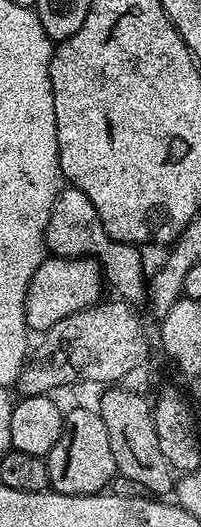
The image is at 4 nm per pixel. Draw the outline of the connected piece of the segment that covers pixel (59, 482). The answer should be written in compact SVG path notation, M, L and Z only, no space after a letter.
M77 409L64 414L62 435L45 457L52 490L67 496L87 496L104 492L117 474L104 419L94 409Z

